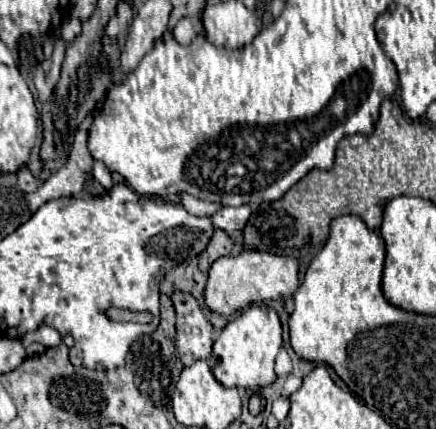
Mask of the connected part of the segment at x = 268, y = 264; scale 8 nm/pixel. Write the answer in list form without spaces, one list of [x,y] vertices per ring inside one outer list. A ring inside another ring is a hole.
[[[247,250],[241,252],[239,256],[225,256],[213,262],[205,286],[205,306],[215,314],[229,316],[241,308],[247,308],[253,302],[291,296],[297,288],[299,288],[299,264],[295,258]]]

